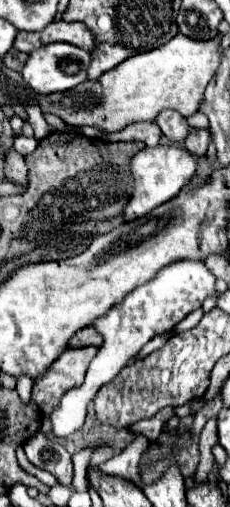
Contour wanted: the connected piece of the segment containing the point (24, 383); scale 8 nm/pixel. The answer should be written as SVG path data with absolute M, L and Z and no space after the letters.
M20 374L17 377L16 391L22 396L22 402L30 402L32 386L33 380L29 376Z

